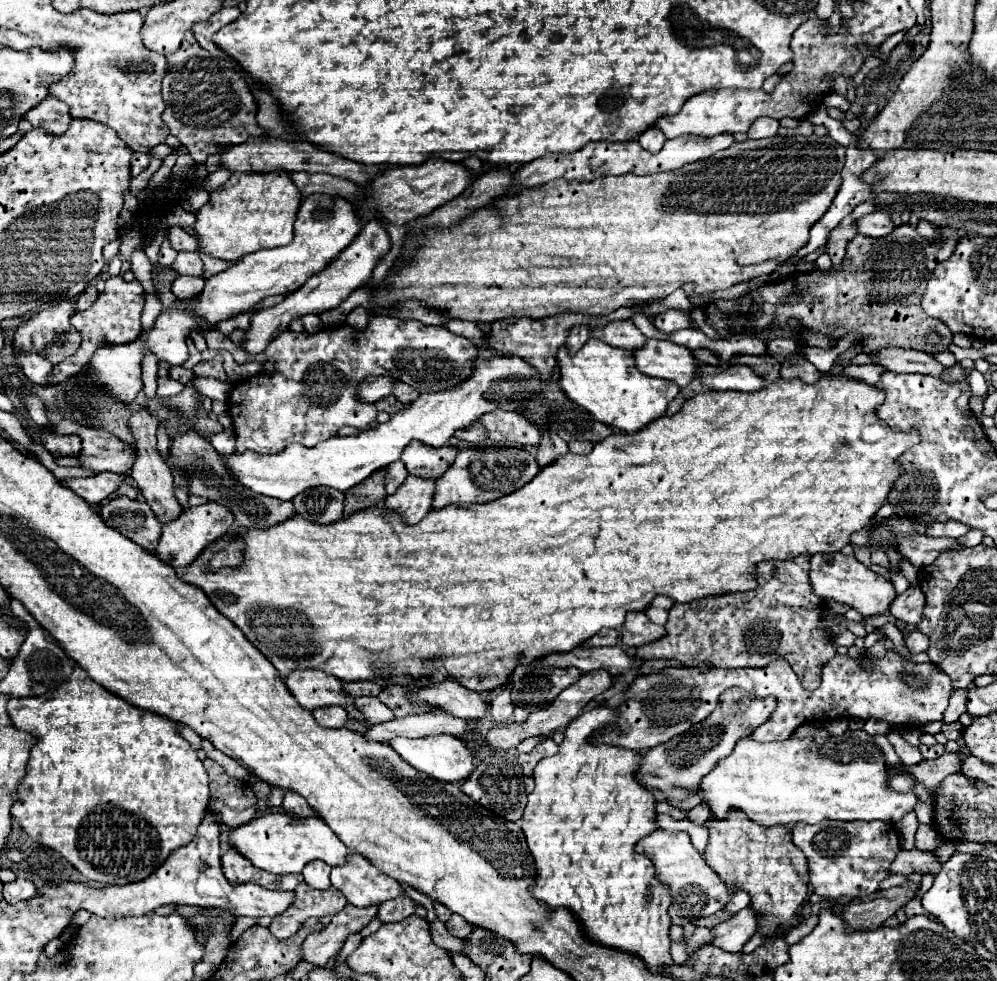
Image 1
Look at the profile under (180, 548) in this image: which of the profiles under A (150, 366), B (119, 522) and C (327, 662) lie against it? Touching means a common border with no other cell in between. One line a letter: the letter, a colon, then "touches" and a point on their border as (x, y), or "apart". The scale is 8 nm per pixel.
A: apart
B: touches (159, 537)
C: touches (205, 547)

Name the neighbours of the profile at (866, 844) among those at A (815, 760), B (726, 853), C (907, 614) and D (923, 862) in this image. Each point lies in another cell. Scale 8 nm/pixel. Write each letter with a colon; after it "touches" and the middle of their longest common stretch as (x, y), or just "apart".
A: touches (842, 820)
B: touches (804, 856)
C: apart
D: touches (893, 861)

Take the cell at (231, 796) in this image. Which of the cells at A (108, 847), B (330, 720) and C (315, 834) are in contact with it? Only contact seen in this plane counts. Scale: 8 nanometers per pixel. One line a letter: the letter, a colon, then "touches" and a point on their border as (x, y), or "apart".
A: touches (208, 783)
B: apart
C: touches (246, 821)

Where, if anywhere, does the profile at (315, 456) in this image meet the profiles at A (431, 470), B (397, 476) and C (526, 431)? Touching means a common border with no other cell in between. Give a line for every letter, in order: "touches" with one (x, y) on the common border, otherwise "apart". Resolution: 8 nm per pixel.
A: touches (423, 443)
B: touches (393, 461)
C: touches (499, 409)

